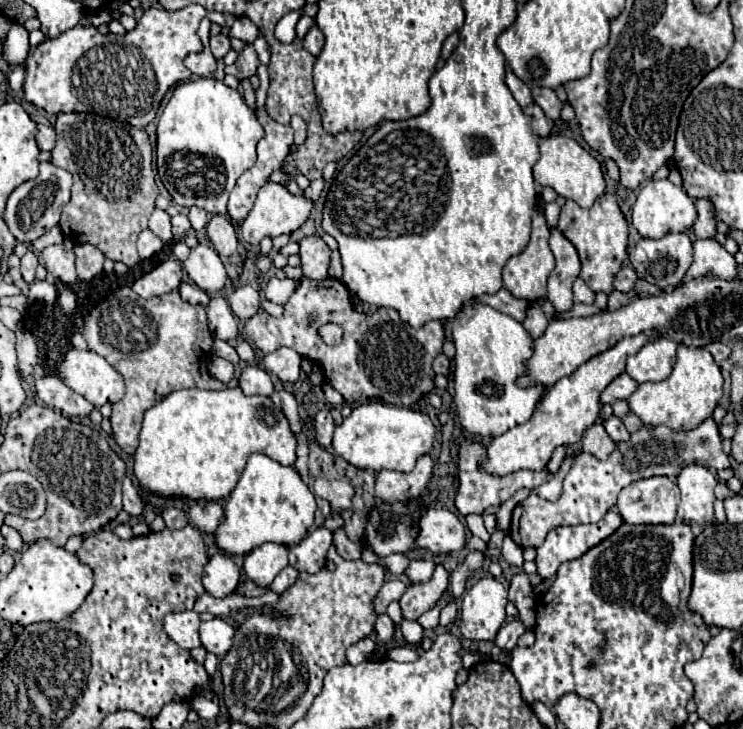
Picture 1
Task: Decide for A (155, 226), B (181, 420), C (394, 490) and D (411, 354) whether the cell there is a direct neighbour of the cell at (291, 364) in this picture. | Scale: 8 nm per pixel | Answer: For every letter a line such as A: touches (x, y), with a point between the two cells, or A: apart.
A: apart
B: apart
C: apart
D: touches (283, 345)

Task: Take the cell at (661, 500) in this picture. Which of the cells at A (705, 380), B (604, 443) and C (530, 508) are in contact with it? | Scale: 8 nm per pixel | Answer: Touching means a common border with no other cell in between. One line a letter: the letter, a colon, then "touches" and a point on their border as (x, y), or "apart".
A: apart
B: apart
C: touches (641, 479)

